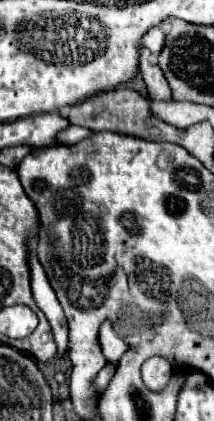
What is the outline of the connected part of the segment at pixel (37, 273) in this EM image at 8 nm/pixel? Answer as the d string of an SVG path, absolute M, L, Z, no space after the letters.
M32 248L30 250L30 272L32 272L32 294L34 294L34 300L38 304L38 308L46 314L46 318L50 320L50 326L52 326L52 332L54 332L54 338L56 338L56 344L58 346L57 359L62 358L62 354L67 351L68 348L68 326L66 326L66 318L64 318L64 312L62 312L62 306L46 278L46 272L42 268L42 264L38 262L36 258L36 250Z

